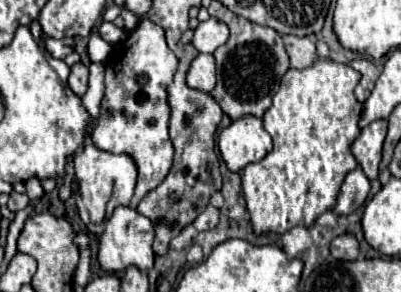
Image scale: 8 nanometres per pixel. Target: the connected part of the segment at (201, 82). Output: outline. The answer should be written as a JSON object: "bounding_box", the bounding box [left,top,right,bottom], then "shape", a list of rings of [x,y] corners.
{"bounding_box":[187,53,215,91],"shape":[[[199,53],[187,73],[187,85],[201,91],[211,91],[215,87],[215,59],[213,55]]]}

